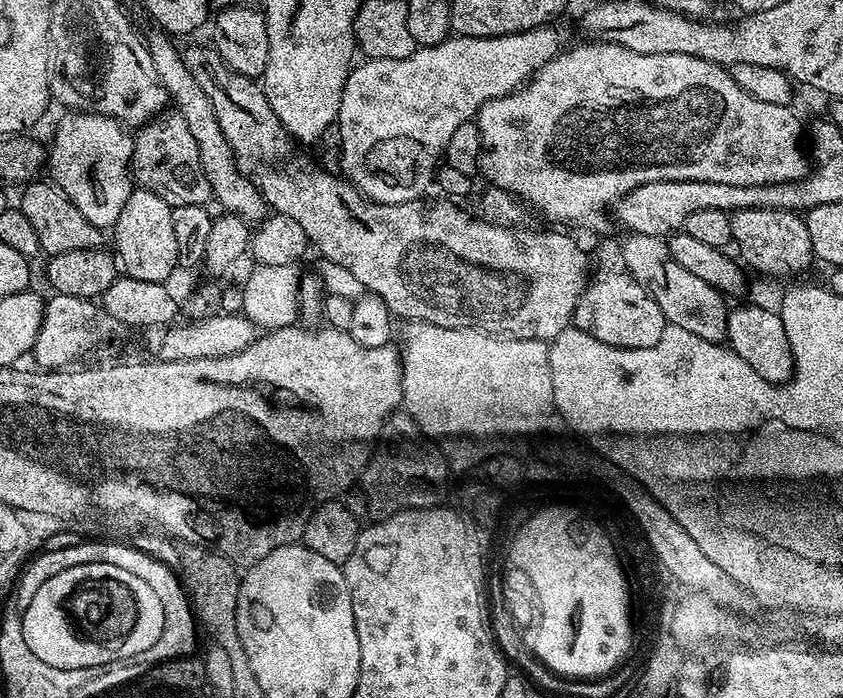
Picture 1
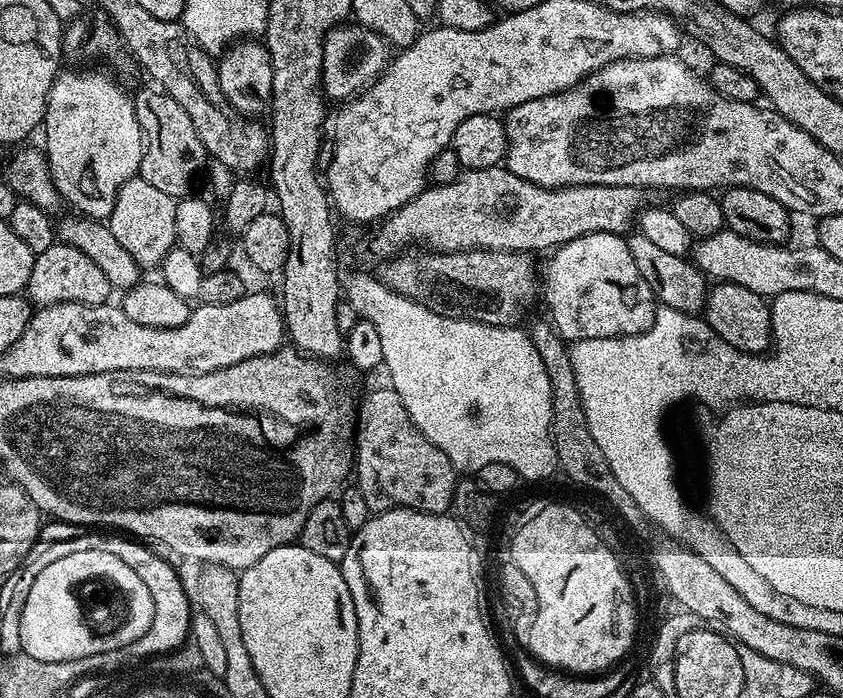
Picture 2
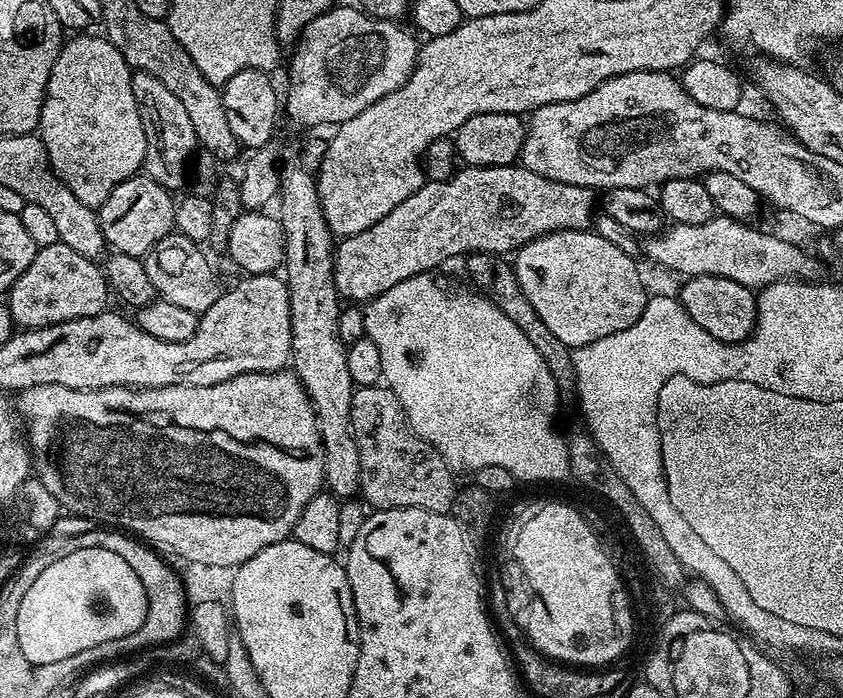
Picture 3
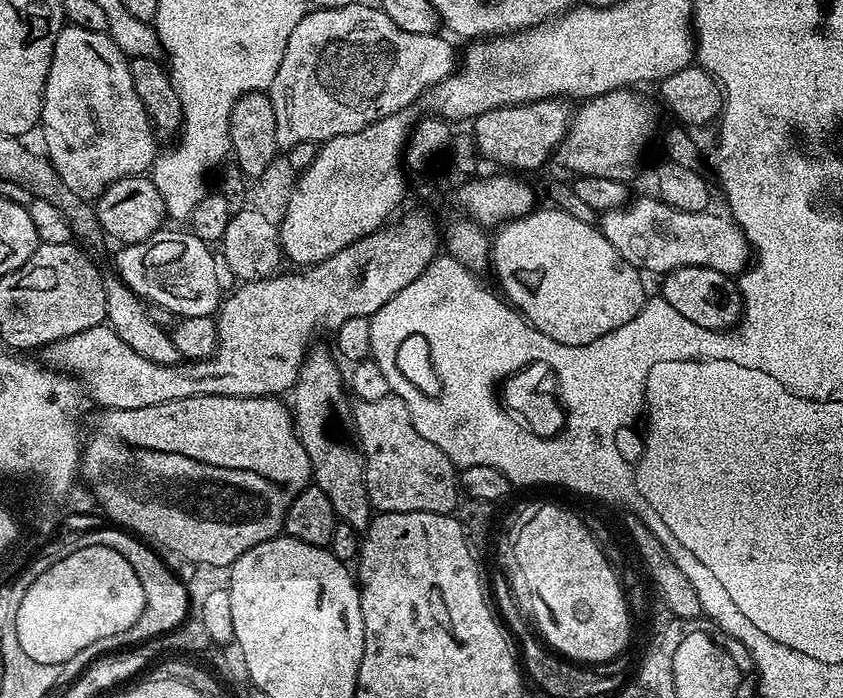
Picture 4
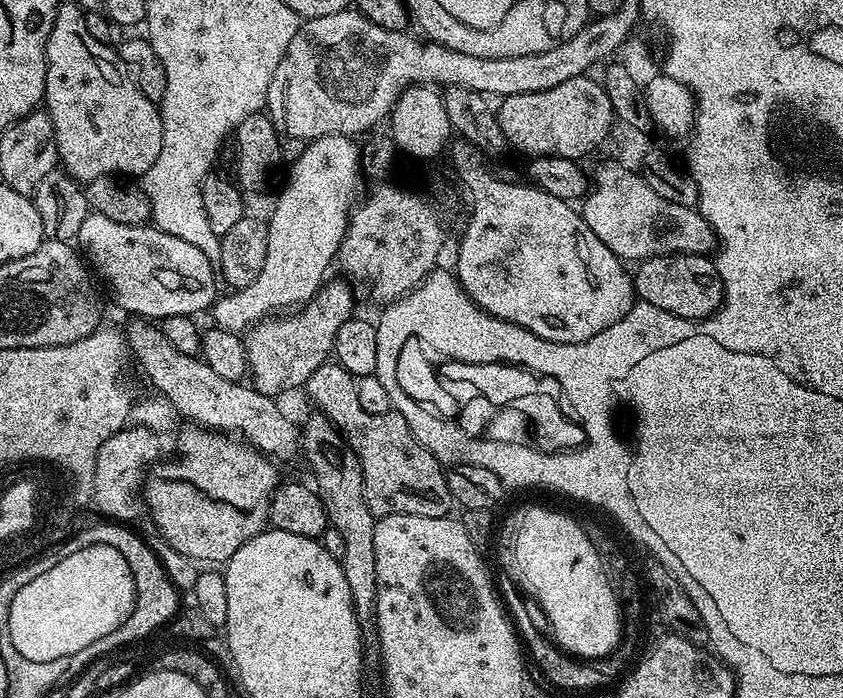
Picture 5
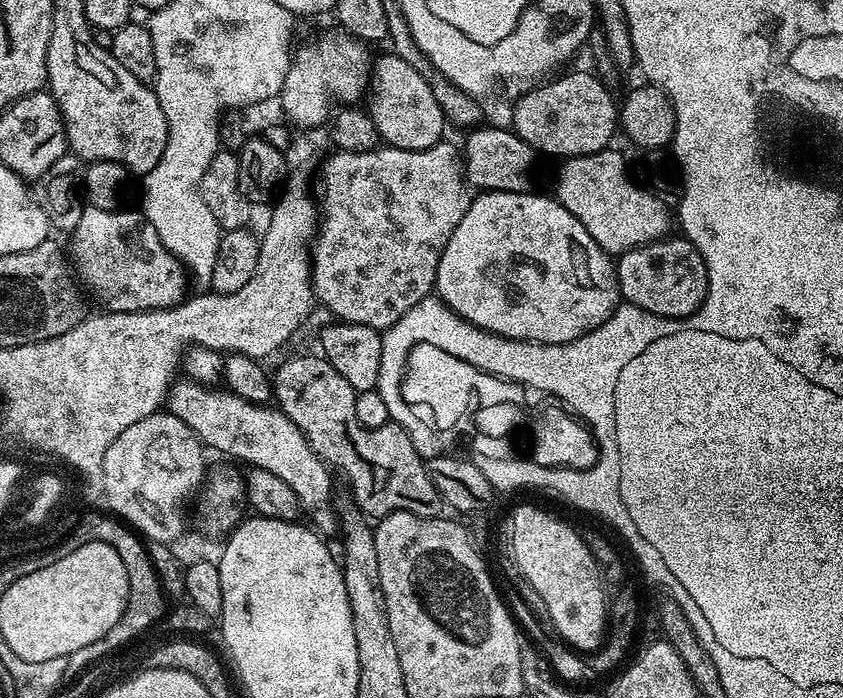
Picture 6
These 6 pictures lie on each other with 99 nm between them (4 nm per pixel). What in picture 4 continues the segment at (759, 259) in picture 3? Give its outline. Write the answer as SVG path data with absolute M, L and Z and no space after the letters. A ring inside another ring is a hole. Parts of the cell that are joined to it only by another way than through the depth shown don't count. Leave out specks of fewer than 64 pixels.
M640 194L637 200L636 197L629 199L624 207L603 213L598 227L626 262L645 273L663 274L682 266L702 266L733 278L739 277L750 263L748 239L735 220L727 215L715 216L714 212L674 210L654 196Z

